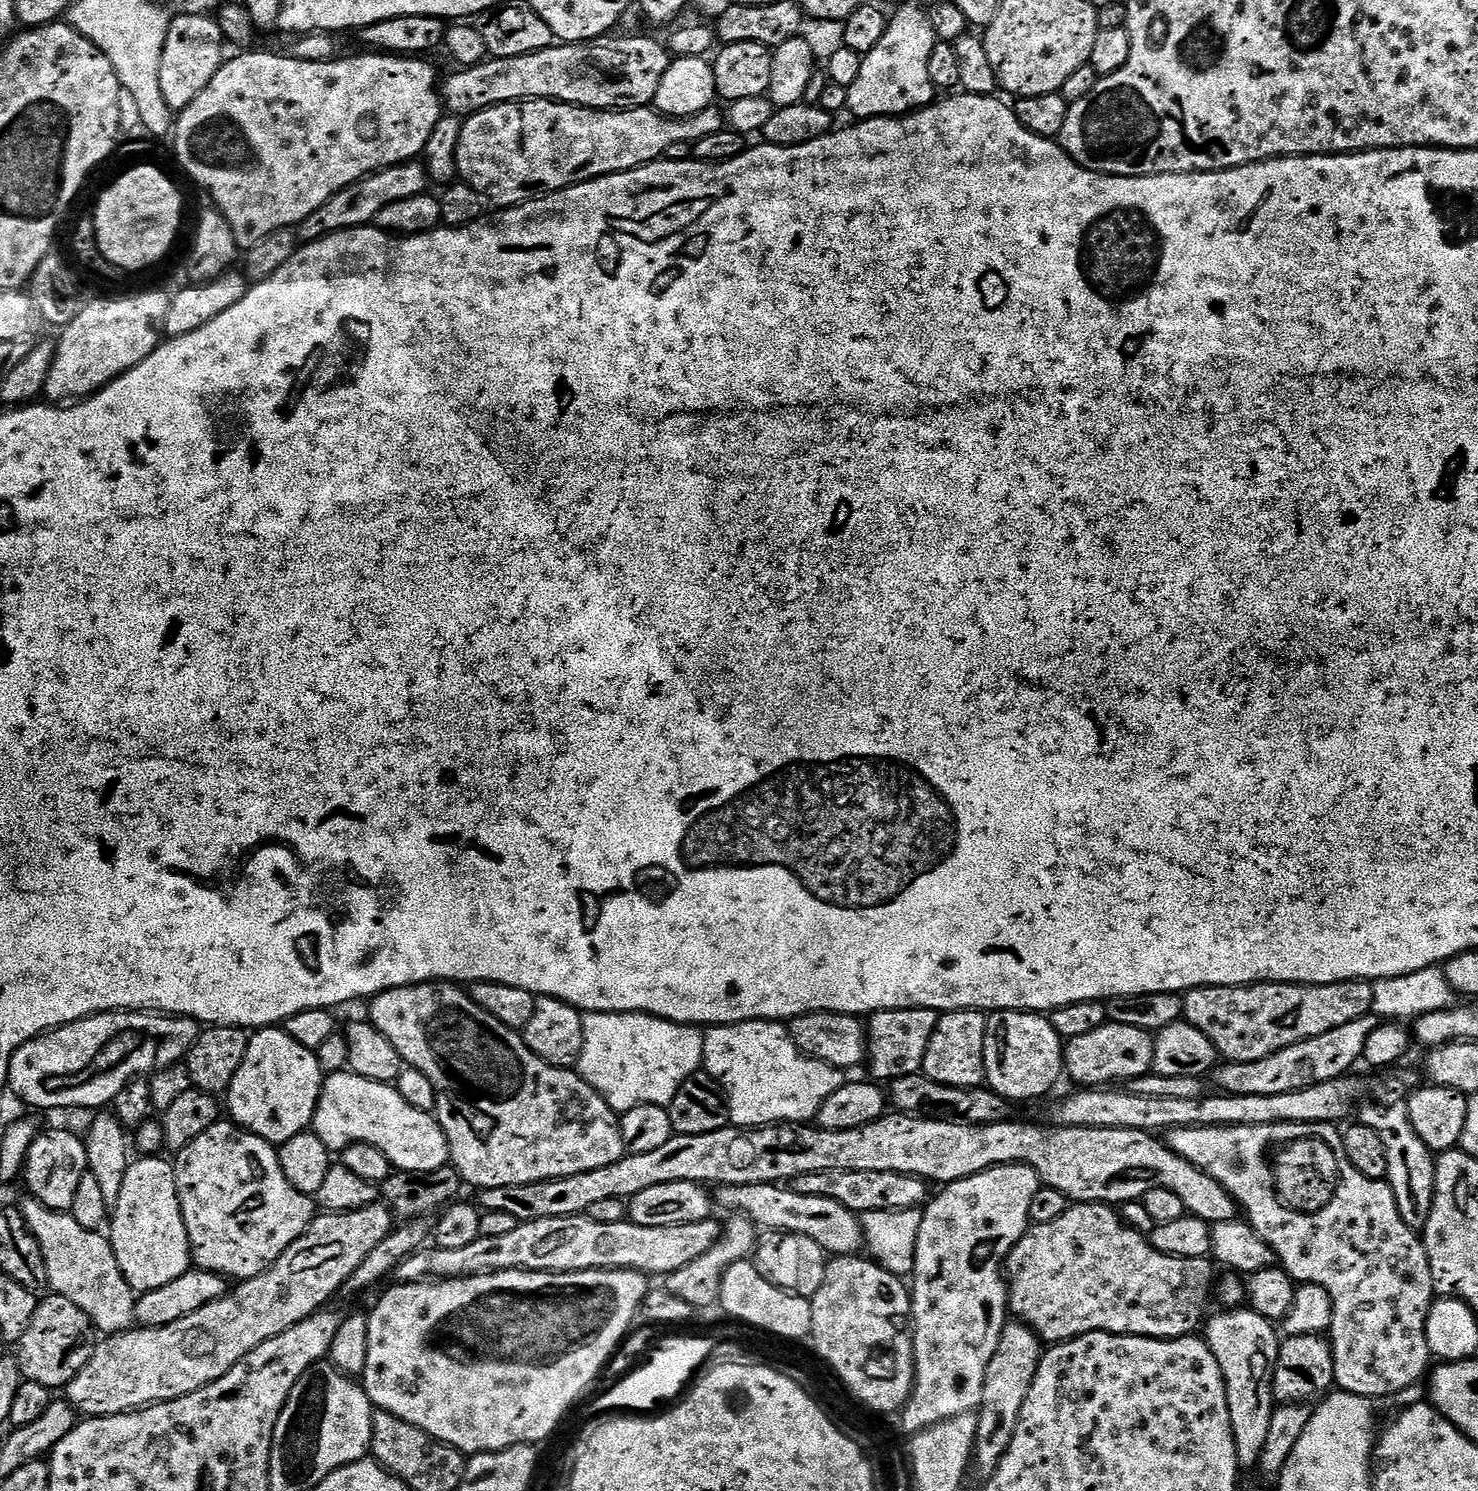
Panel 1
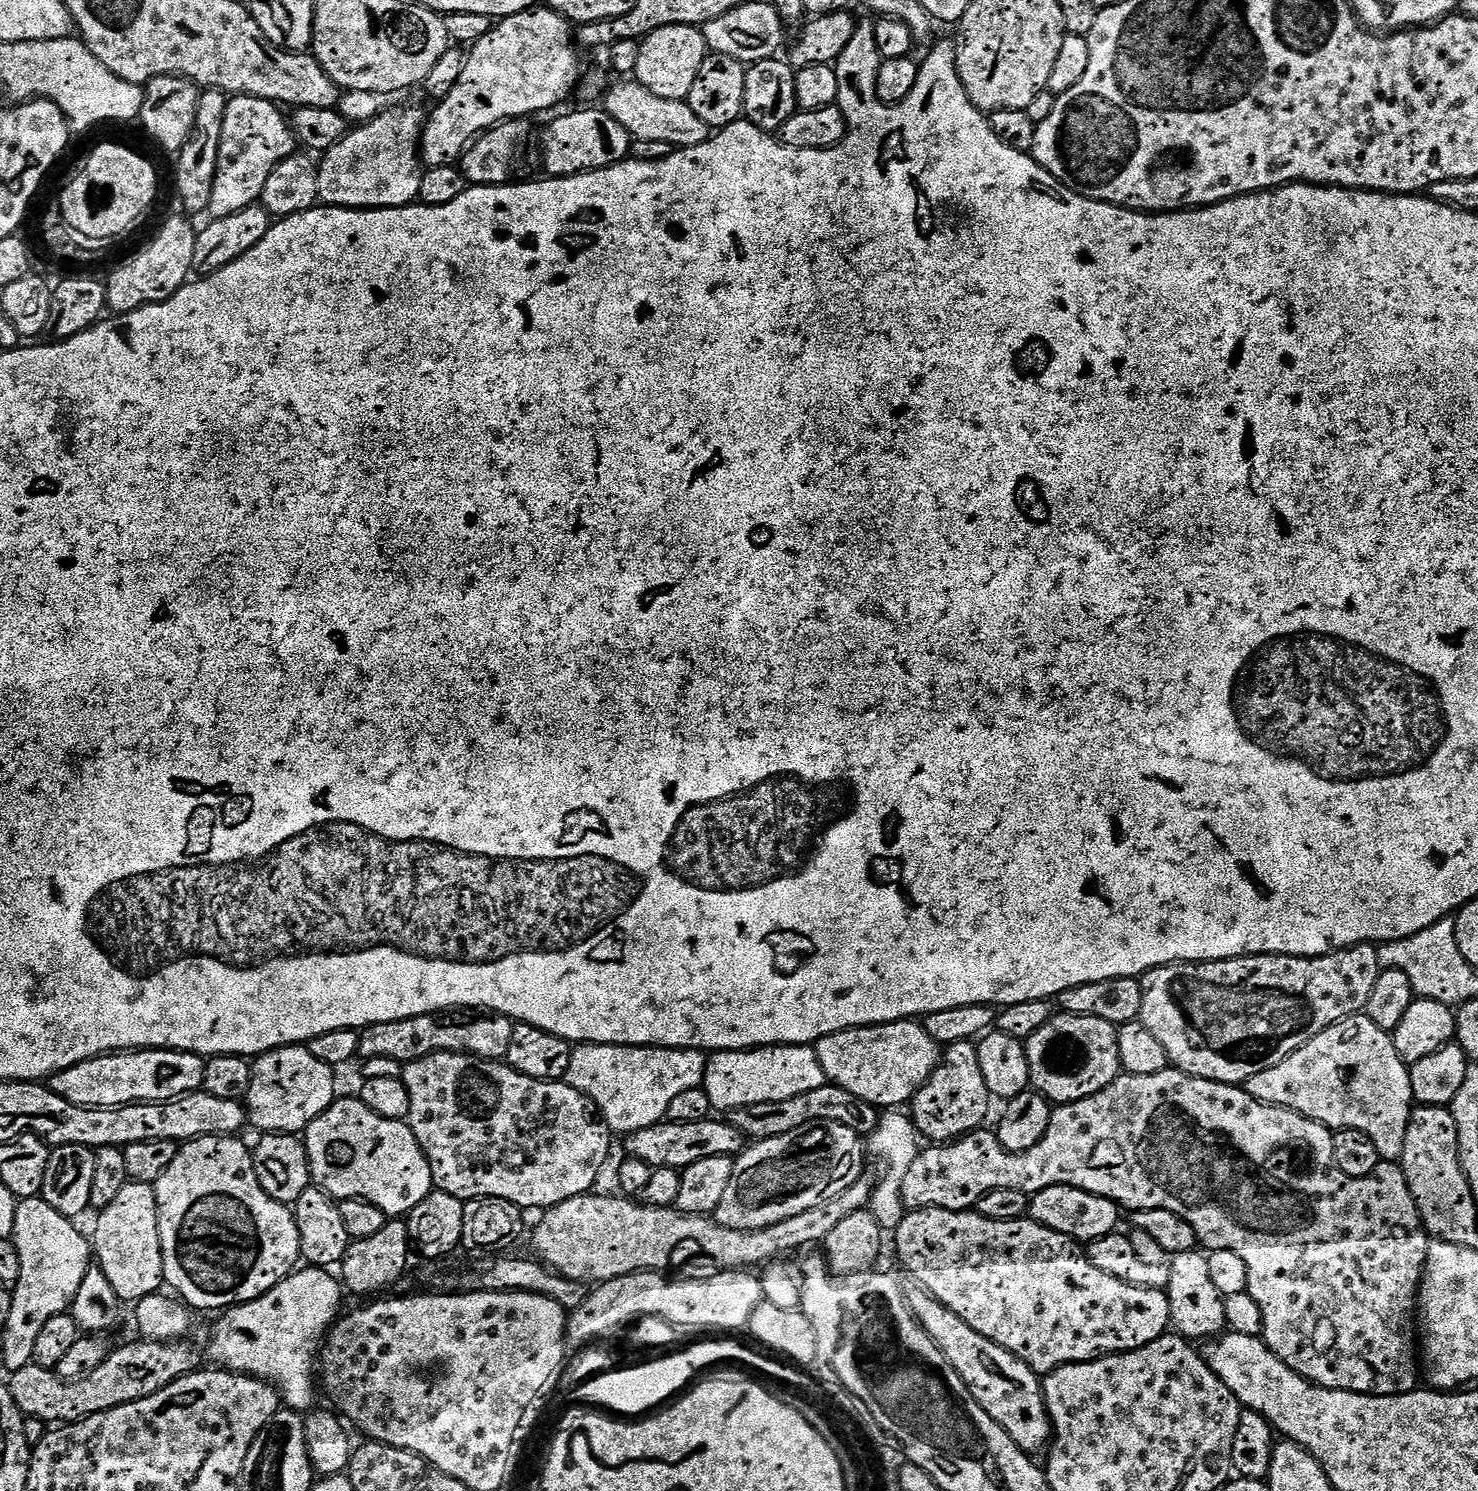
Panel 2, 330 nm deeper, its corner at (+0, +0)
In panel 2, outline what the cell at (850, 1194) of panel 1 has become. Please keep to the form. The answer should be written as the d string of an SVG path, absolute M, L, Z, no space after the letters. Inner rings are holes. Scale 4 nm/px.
M1169 1066L1166 1071L1158 1074L1142 1074L1141 1076L1130 1076L1121 1074L1115 1084L1111 1084L1106 1090L1102 1090L1098 1094L1094 1094L1085 1100L1079 1100L1073 1104L1062 1104L1052 1109L1052 1124L1048 1128L1048 1133L1044 1136L1042 1142L1038 1146L1034 1146L1026 1152L1011 1152L1002 1146L1002 1142L996 1137L995 1131L977 1130L955 1142L945 1143L943 1146L928 1146L928 1149L921 1151L915 1158L914 1162L907 1165L903 1169L904 1181L899 1181L898 1187L900 1196L904 1199L905 1209L915 1210L917 1208L945 1208L946 1210L954 1210L955 1212L967 1212L975 1209L979 1205L980 1200L986 1194L990 1194L996 1190L1014 1190L1026 1194L1029 1198L1037 1196L1039 1192L1050 1190L1052 1186L1070 1186L1078 1190L1086 1190L1095 1196L1101 1196L1107 1200L1113 1200L1114 1203L1120 1205L1121 1209L1131 1210L1132 1212L1145 1212L1146 1210L1170 1210L1170 1214L1178 1214L1178 1218L1182 1218L1196 1232L1196 1239L1201 1245L1205 1244L1205 1249L1217 1252L1218 1250L1230 1250L1234 1254L1238 1254L1246 1262L1248 1267L1248 1291L1247 1294L1254 1298L1254 1302L1260 1304L1260 1309L1264 1315L1264 1333L1262 1339L1271 1352L1277 1356L1280 1361L1286 1366L1290 1366L1290 1370L1294 1370L1298 1375L1303 1376L1312 1384L1319 1384L1321 1388L1333 1388L1334 1390L1346 1390L1347 1392L1357 1392L1358 1394L1366 1394L1367 1396L1401 1396L1407 1392L1417 1391L1416 1384L1422 1380L1422 1356L1418 1351L1418 1297L1420 1294L1420 1285L1424 1278L1424 1268L1428 1265L1428 1245L1430 1243L1430 1233L1424 1227L1424 1219L1420 1217L1420 1208L1416 1204L1416 1200L1412 1197L1412 1191L1408 1185L1408 1180L1404 1176L1404 1168L1400 1166L1381 1166L1373 1176L1368 1176L1364 1180L1354 1178L1350 1174L1342 1173L1341 1176L1332 1176L1330 1162L1336 1161L1334 1152L1334 1142L1330 1142L1331 1136L1334 1135L1333 1129L1327 1128L1326 1125L1318 1123L1316 1120L1306 1118L1301 1112L1292 1112L1288 1108L1276 1108L1272 1104L1263 1104L1258 1102L1249 1092L1245 1092L1243 1087L1235 1084L1219 1084L1213 1080L1203 1080L1197 1076L1188 1076L1185 1072L1177 1070L1175 1067ZM1288 1144L1296 1144L1298 1148L1310 1148L1316 1152L1318 1156L1318 1172L1316 1172L1316 1162L1294 1162L1294 1152L1296 1150L1288 1150Z

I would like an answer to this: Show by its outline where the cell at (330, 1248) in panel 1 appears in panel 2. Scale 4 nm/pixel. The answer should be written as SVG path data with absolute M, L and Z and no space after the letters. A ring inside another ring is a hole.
M188 1342L144 1343L148 1344L128 1344L117 1352L115 1349L108 1360L84 1380L61 1380L53 1369L41 1368L34 1362L11 1377L14 1400L33 1421L61 1420L61 1425L71 1426L87 1416L99 1416L111 1408L152 1396L189 1372L197 1371L200 1356Z

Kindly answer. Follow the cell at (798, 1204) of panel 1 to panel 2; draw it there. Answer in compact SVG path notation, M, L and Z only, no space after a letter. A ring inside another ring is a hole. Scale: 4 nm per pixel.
M923 1290L909 1291L908 1304L926 1334L942 1350L942 1354L958 1370L962 1382L974 1394L978 1406L1014 1438L1014 1442L1022 1451L1029 1454L1043 1453L1049 1447L1052 1435L1052 1419L1048 1416L1048 1407L1044 1405L1044 1389L1042 1380L1026 1362L998 1346L990 1338L978 1334L978 1330L971 1328L954 1310L950 1310L942 1302L938 1302L929 1293Z

